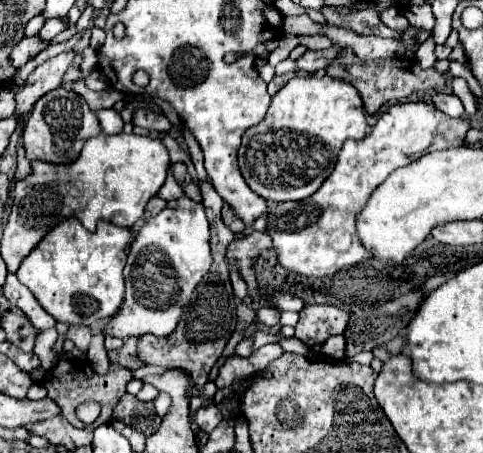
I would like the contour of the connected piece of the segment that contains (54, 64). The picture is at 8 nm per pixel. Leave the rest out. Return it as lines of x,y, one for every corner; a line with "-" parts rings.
66,51
66,53
60,53
60,55
44,61
42,65
38,65
30,73
24,89
20,93
16,93
16,103
18,103
16,115
28,113
42,95
60,87
62,77
64,77
68,65
72,63
72,59
74,59
74,51

